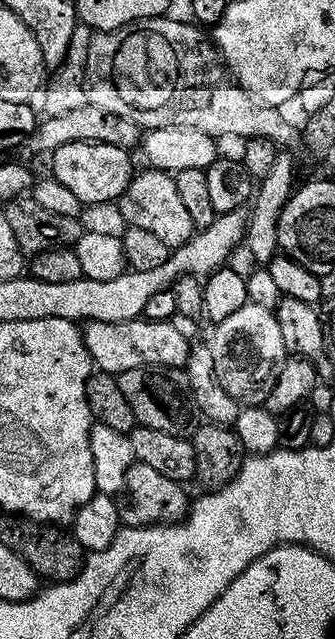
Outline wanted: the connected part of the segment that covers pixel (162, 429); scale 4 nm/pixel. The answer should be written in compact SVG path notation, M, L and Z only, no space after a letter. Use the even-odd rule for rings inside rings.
M144 367L131 369L131 373L117 376L119 389L127 397L135 417L142 427L150 427L159 433L171 433L171 437L192 440L203 425L203 418L196 397L193 395L191 381L186 372L168 367Z

